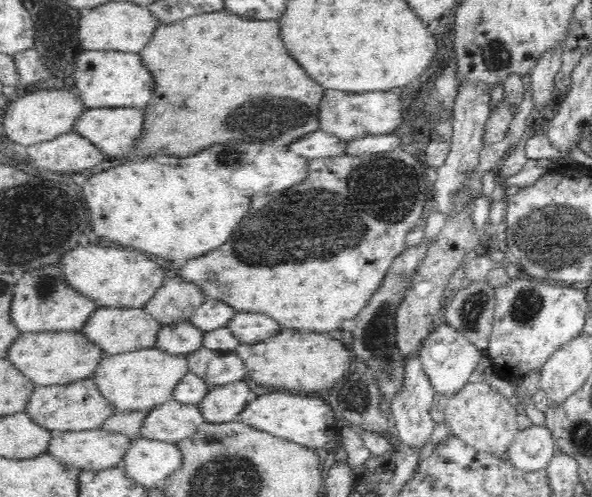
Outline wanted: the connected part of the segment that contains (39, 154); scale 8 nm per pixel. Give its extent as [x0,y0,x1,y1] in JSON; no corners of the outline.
[21,131,109,173]

